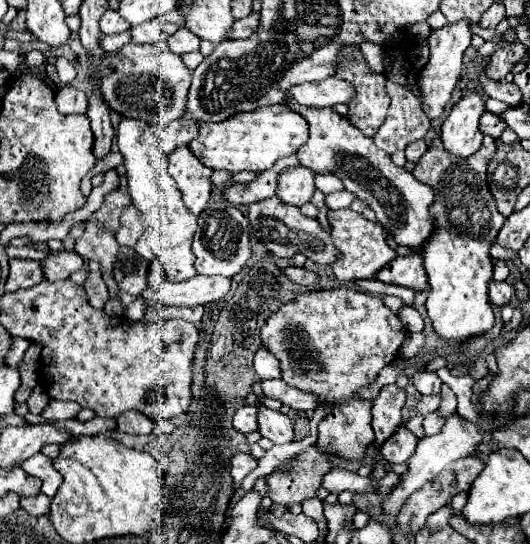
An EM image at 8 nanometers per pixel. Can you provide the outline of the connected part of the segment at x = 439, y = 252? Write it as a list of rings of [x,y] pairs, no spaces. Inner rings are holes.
[[[440,133],[432,139],[432,145],[428,147],[428,151],[420,157],[420,161],[416,163],[412,175],[416,175],[418,181],[430,185],[434,191],[436,191],[436,201],[432,203],[432,217],[436,217],[436,233],[432,233],[432,237],[428,237],[428,241],[424,241],[424,249],[420,251],[420,255],[424,257],[424,267],[426,267],[426,273],[428,273],[428,283],[430,283],[430,295],[426,299],[426,309],[428,309],[428,317],[432,319],[434,323],[434,329],[440,337],[448,339],[448,341],[454,341],[452,345],[456,345],[456,341],[462,341],[462,339],[468,339],[468,337],[474,337],[474,335],[480,335],[480,333],[486,333],[492,329],[492,323],[494,323],[494,313],[492,313],[492,303],[490,303],[490,297],[488,297],[488,281],[492,279],[492,273],[494,273],[494,259],[490,257],[490,247],[494,245],[496,237],[498,237],[498,231],[500,227],[504,225],[506,217],[502,213],[498,213],[496,209],[496,199],[492,197],[492,191],[488,189],[488,179],[486,179],[486,173],[488,173],[488,161],[496,155],[496,139],[494,137],[484,137],[482,141],[482,147],[468,159],[462,159],[462,157],[452,157],[452,153],[448,153],[440,141]]]

